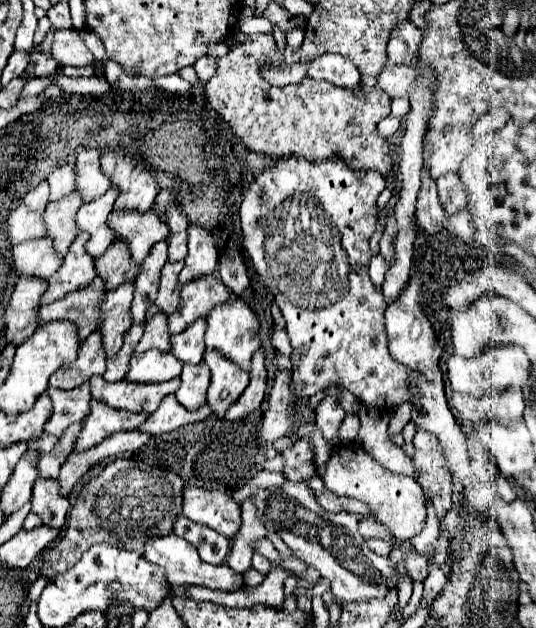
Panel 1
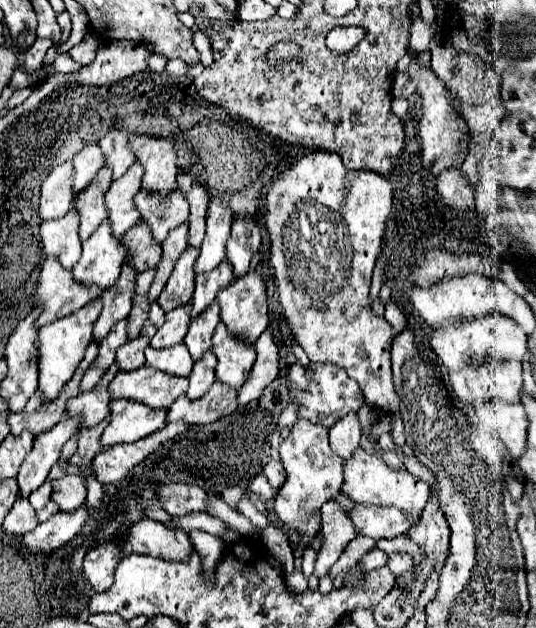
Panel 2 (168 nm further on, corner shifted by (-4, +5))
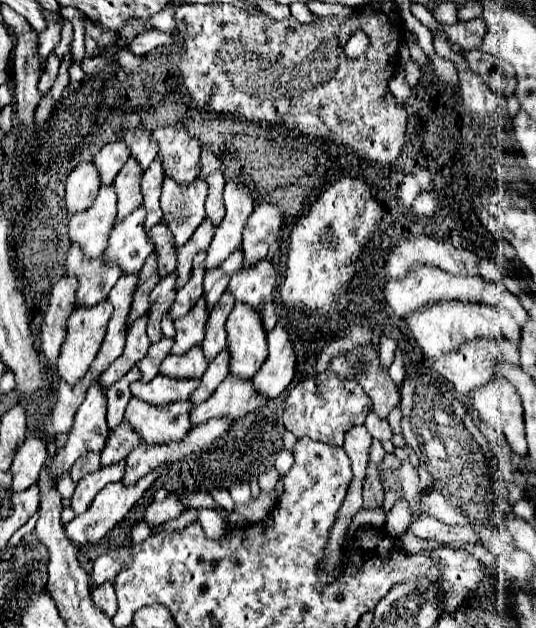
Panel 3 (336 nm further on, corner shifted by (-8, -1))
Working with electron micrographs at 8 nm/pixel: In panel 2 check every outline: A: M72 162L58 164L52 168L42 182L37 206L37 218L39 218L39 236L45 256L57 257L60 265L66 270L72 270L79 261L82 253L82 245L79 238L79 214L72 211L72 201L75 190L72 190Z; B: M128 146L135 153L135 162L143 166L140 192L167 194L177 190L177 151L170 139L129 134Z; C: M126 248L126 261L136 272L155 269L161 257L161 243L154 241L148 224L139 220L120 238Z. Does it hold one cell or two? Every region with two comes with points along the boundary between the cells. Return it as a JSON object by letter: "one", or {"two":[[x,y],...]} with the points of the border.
{"A":{"two":[[71,210],[62,216],[43,220],[40,223]]},"B":"one","C":"one"}

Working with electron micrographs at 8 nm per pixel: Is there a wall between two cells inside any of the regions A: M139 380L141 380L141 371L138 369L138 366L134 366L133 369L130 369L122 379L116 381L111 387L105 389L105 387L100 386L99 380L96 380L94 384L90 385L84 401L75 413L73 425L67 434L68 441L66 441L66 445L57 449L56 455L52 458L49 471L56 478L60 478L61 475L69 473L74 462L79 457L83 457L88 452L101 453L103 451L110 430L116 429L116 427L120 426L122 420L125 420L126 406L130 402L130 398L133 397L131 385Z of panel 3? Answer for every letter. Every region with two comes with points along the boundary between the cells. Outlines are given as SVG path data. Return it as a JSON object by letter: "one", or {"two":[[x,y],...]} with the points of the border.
{"A":{"two":[[106,389],[104,391],[106,396],[106,422],[110,429]]}}

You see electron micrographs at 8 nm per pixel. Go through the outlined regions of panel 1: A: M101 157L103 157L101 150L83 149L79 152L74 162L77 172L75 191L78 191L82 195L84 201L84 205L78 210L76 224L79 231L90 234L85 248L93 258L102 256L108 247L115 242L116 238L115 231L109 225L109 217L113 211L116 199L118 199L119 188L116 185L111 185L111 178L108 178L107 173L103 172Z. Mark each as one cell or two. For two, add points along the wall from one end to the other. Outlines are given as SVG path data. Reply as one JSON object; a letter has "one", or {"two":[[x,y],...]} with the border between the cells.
{"A":{"two":[[111,185],[103,193],[84,203]]}}

